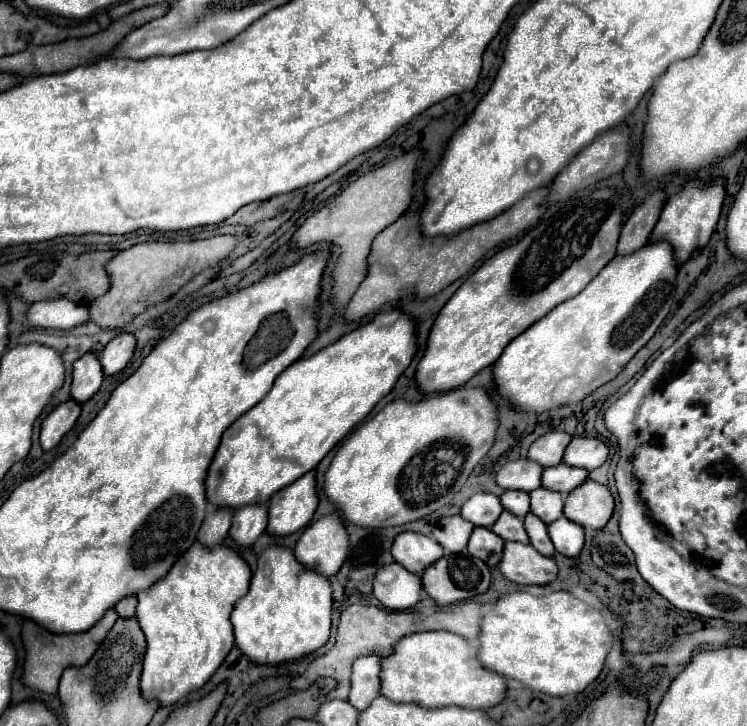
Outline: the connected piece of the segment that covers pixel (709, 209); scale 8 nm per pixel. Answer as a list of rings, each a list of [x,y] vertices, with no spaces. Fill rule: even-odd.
[[[717,179],[713,183],[701,185],[697,181],[691,181],[685,185],[685,189],[677,195],[673,195],[667,205],[661,211],[661,217],[649,237],[649,241],[667,241],[673,247],[673,255],[677,265],[683,265],[685,261],[697,257],[701,253],[701,249],[707,245],[707,241],[711,239],[711,233],[717,225],[719,213],[721,213],[721,205],[723,205],[723,181]]]

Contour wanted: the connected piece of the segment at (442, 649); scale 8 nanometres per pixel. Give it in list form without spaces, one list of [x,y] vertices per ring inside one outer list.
[[[449,631],[413,633],[399,641],[391,657],[383,659],[383,695],[395,703],[415,703],[421,707],[465,707],[465,709],[489,709],[499,705],[507,693],[507,679],[495,671],[485,669],[477,659],[477,647],[465,637]]]

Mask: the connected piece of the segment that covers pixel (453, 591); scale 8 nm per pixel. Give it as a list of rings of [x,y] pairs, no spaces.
[[[441,557],[435,565],[429,565],[425,569],[421,581],[423,581],[423,589],[427,591],[427,595],[441,607],[475,597],[475,591],[473,591],[475,587],[463,589],[463,587],[455,585],[455,581],[451,579],[451,573],[449,573],[447,557]]]

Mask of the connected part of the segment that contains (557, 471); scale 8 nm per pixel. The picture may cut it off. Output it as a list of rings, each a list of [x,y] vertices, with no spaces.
[[[559,463],[551,469],[543,469],[541,487],[551,489],[551,491],[559,491],[559,493],[571,493],[571,489],[581,485],[581,481],[585,481],[587,475],[589,473],[585,469],[569,467],[569,465]]]

